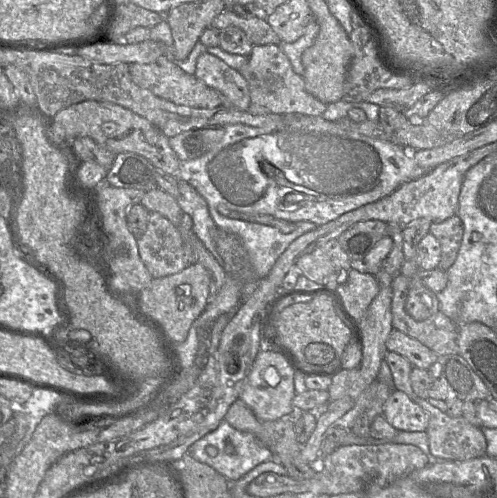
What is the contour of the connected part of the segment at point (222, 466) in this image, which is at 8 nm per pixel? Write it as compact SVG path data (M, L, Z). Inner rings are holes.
M226 420L191 445L188 453L195 460L215 469L229 482L236 482L257 465L273 459L272 452L254 434L235 429Z

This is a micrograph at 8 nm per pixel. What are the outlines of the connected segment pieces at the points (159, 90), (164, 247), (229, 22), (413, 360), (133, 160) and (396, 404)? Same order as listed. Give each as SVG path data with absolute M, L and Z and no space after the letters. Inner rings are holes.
M162 55L151 63L129 64L129 74L139 87L148 89L156 96L175 104L209 109L224 104L224 98L217 91L208 87L195 75L190 75L182 70L170 55Z
M149 212L147 229L137 245L139 257L153 278L178 273L189 265L181 233L158 212Z
M228 2L228 7L214 18L211 27L222 30L230 26L240 28L253 45L279 45L281 42L261 12Z
M393 329L386 341L386 349L405 357L412 367L429 370L438 355L418 340Z
M133 153L116 154L106 181L114 187L150 191L157 187L154 177L155 167L145 157Z
M393 390L382 415L397 431L422 432L429 424L429 415L402 391Z

